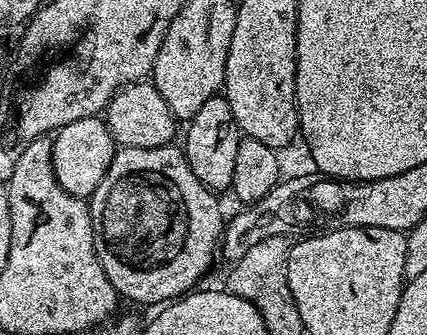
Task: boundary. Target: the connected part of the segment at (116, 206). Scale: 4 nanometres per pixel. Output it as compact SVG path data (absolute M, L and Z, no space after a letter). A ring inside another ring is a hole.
M175 144L163 145L162 147L120 147L117 148L114 159L98 187L90 198L90 208L92 210L92 226L94 227L94 247L98 259L102 263L102 271L106 271L106 279L115 287L117 294L121 298L129 297L132 301L137 301L140 305L156 305L161 303L171 303L185 293L195 290L201 284L204 272L212 265L216 253L218 257L218 246L222 241L222 234L226 224L226 217L220 214L220 201L215 192L207 189L190 171L190 163L184 158L183 152Z

